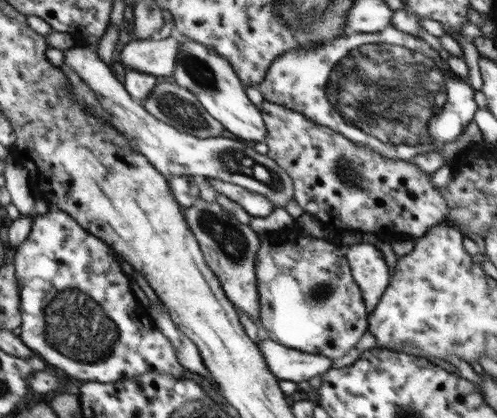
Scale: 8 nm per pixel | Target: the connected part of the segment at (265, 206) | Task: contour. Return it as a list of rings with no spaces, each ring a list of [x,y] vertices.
[[[205,178],[217,193],[225,194],[230,200],[238,203],[251,217],[266,218],[275,209],[272,201],[262,194],[250,192],[242,186],[224,182],[217,178]]]

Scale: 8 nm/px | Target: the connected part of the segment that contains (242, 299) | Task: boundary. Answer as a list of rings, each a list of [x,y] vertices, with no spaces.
[[[201,197],[186,207],[185,218],[200,242],[205,261],[221,281],[225,293],[236,308],[243,310],[254,322],[259,319],[259,294],[255,273],[255,254],[260,248],[260,234],[249,225],[228,214],[217,201],[206,202]]]

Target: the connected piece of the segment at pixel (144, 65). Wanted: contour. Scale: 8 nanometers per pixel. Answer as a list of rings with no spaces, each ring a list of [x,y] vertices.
[[[177,34],[165,39],[137,38],[125,44],[120,60],[125,68],[150,73],[156,77],[170,76],[176,66],[176,55],[180,45],[181,41]]]

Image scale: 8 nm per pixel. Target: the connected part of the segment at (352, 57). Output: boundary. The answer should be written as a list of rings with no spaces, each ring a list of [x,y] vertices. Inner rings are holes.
[[[390,24],[384,30],[371,33],[351,32],[348,35],[336,37],[331,41],[312,44],[308,48],[300,48],[295,45],[292,50],[277,56],[269,66],[266,78],[256,84],[263,96],[263,100],[274,102],[280,105],[288,106],[290,110],[301,111],[310,122],[325,125],[334,130],[334,132],[349,138],[354,144],[367,146],[370,150],[385,155],[386,158],[394,158],[398,160],[409,161],[413,156],[432,152],[442,151],[446,142],[454,142],[466,129],[469,122],[473,121],[476,111],[479,109],[474,101],[475,90],[470,86],[468,81],[460,78],[450,70],[445,56],[439,50],[434,50],[423,38],[414,36],[407,32],[398,30],[394,25]]]

